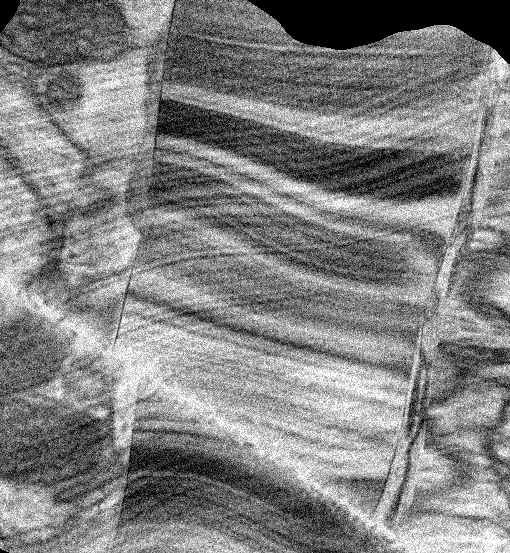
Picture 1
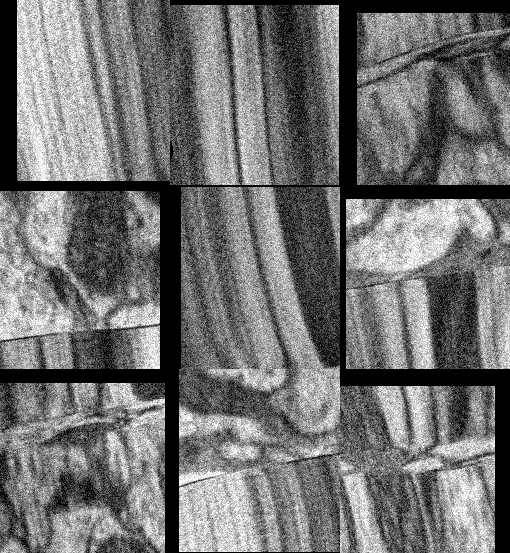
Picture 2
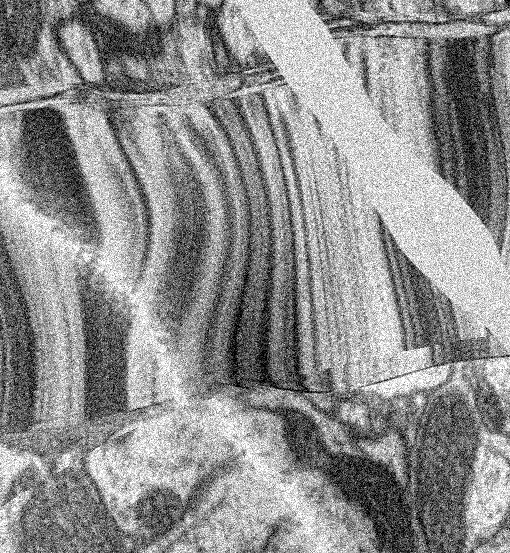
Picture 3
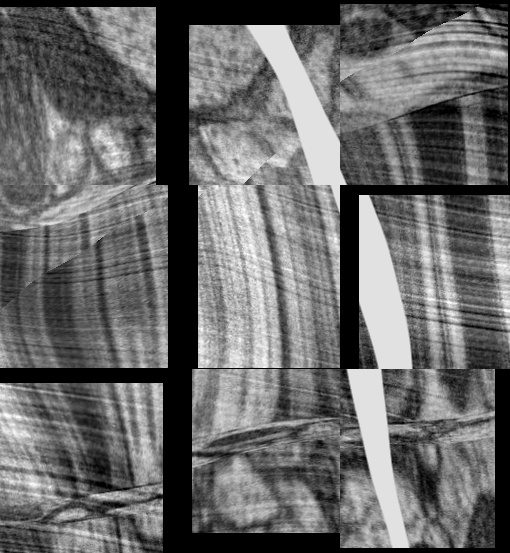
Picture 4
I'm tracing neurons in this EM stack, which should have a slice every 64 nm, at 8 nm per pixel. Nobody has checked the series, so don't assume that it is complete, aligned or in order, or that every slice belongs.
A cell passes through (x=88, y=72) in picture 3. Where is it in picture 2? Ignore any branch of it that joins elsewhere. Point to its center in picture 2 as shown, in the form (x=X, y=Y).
(x=117, y=459)

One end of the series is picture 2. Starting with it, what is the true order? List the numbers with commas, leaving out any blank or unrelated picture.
2, 3, 1, 4

